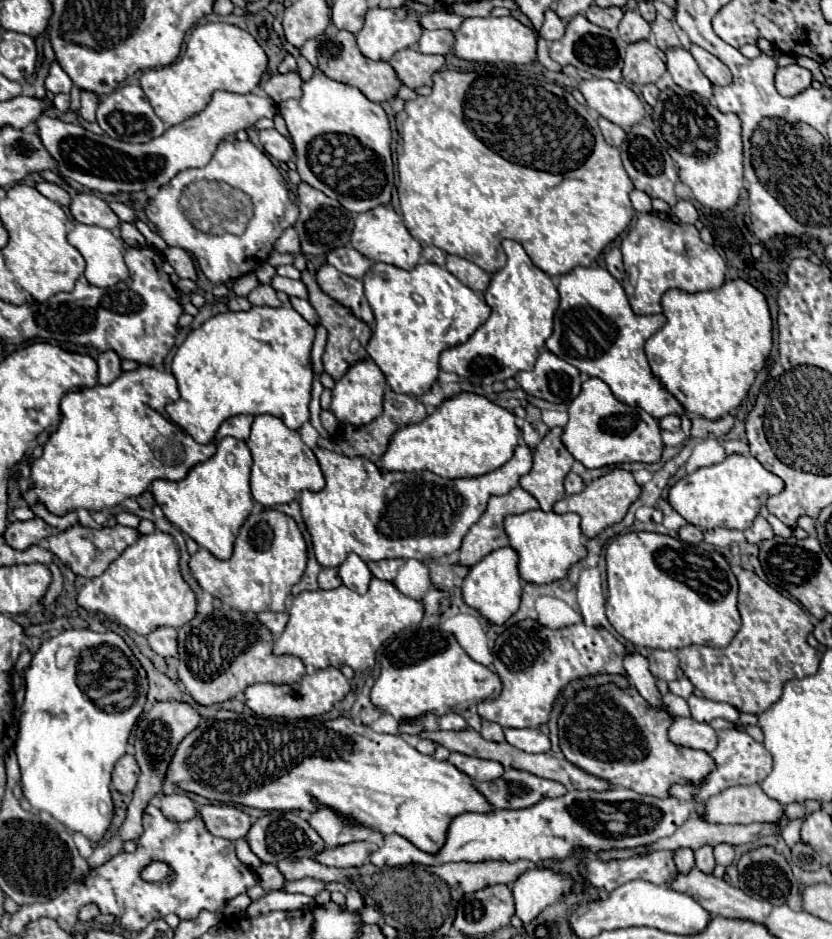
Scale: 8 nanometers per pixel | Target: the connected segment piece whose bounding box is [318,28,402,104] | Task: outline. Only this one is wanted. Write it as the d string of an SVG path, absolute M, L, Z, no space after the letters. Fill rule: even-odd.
M330 28L322 40L318 42L318 68L332 80L356 86L358 90L364 92L364 96L372 102L386 102L390 98L394 98L398 94L398 88L402 86L400 78L396 76L394 68L388 62L374 62L370 58L366 58L356 44L356 38L352 32L346 30L338 30L338 28Z

